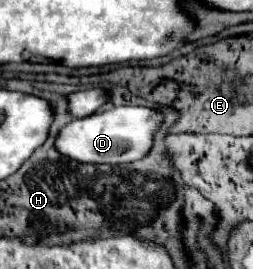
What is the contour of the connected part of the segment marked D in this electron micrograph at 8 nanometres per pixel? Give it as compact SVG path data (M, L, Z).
M119 106L107 112L95 112L87 118L73 120L63 126L55 138L55 148L61 156L79 164L125 164L141 160L153 142L155 130L161 124L161 114L145 106Z

